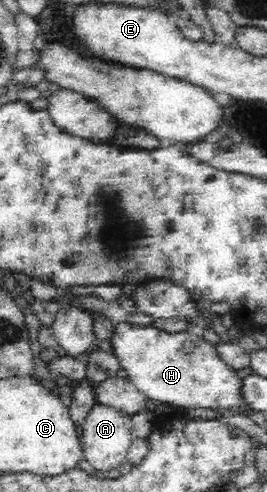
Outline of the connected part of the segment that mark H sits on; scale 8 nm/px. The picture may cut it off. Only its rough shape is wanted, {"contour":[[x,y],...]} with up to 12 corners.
{"contour":[[115,325],[149,400],[251,415],[237,370],[200,332]]}

